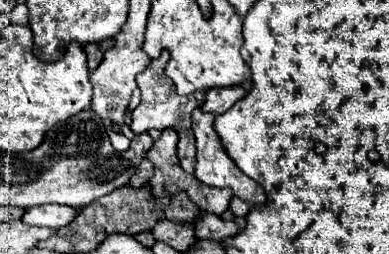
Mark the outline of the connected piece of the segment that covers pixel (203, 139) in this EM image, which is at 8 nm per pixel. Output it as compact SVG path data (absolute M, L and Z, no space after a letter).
M201 107L195 109L195 113L191 115L191 125L193 125L193 133L195 133L195 139L197 139L197 163L195 163L195 177L205 183L205 185L211 185L211 187L229 187L233 189L233 193L237 197L241 197L243 201L247 203L253 203L253 205L261 205L267 201L265 197L265 191L259 183L255 183L251 177L247 177L233 161L231 157L227 155L225 147L221 145L221 139L219 135L215 133L213 129L213 121L215 121L215 115L211 113L205 113L201 111Z

